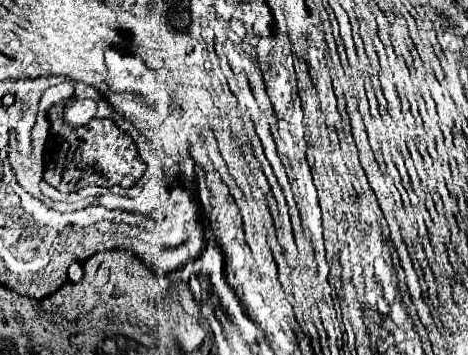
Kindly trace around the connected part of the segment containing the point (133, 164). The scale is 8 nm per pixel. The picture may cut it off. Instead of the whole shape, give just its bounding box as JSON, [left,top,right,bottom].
[44,104,146,192]

